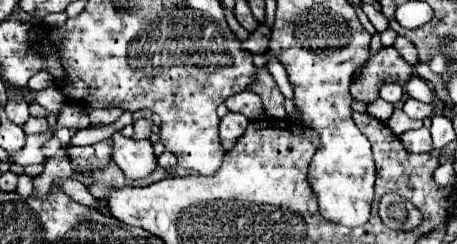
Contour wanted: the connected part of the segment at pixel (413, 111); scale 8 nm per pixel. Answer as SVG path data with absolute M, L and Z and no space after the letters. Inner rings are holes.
M408 98L404 102L402 110L408 114L408 118L414 118L414 120L424 120L424 118L434 116L434 106L432 104L424 104L424 102L418 102L418 100L412 100L412 98Z

